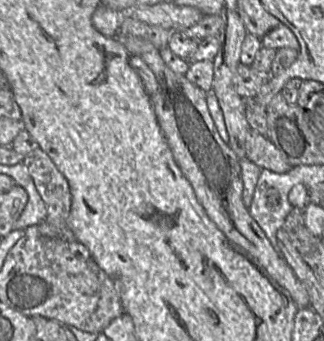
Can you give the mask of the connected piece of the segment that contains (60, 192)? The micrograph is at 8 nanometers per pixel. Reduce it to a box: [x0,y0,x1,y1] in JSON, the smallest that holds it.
[22,148,76,243]

